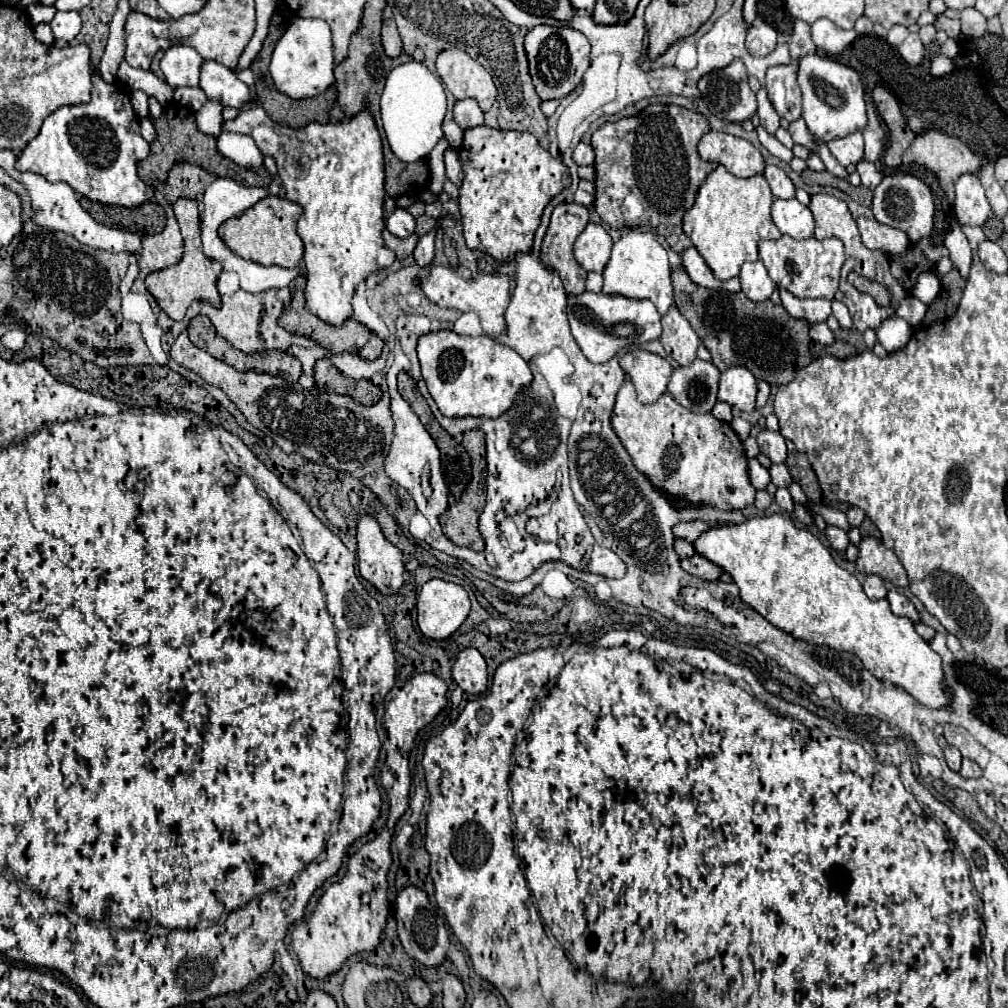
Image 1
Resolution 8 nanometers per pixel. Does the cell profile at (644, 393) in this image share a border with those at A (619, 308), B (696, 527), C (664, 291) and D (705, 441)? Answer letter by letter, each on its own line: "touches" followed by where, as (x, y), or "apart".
A: touches (630, 348)
B: apart
C: apart
D: touches (636, 394)

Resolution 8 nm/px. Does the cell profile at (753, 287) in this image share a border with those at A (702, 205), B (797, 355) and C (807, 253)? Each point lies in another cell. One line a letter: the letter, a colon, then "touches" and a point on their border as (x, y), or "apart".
A: touches (744, 263)
B: touches (753, 300)
C: touches (768, 272)

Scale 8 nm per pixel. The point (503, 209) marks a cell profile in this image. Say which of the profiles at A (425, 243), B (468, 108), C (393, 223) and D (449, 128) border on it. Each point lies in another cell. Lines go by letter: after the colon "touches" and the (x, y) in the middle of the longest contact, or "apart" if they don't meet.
A: apart
B: touches (473, 126)
C: apart
D: touches (462, 140)

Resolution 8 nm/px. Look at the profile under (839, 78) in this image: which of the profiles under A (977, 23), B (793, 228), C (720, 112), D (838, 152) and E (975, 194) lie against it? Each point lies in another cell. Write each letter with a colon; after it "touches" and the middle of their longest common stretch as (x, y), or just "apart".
A: apart
B: apart
C: apart
D: touches (844, 136)
E: apart

